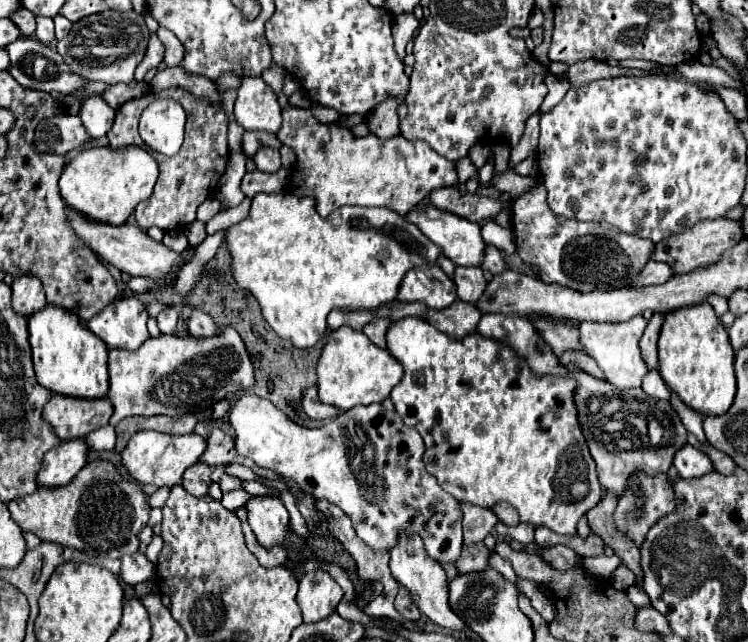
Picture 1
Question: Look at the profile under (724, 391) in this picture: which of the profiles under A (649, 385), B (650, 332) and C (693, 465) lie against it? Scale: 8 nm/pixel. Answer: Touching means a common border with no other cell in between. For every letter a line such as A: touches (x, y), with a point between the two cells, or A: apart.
A: touches (662, 378)
B: touches (657, 341)
C: apart

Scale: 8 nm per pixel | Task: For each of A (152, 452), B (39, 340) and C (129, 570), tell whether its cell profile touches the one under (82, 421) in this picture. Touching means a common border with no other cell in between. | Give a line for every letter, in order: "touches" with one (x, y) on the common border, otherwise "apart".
A: apart
B: touches (77, 397)
C: apart

